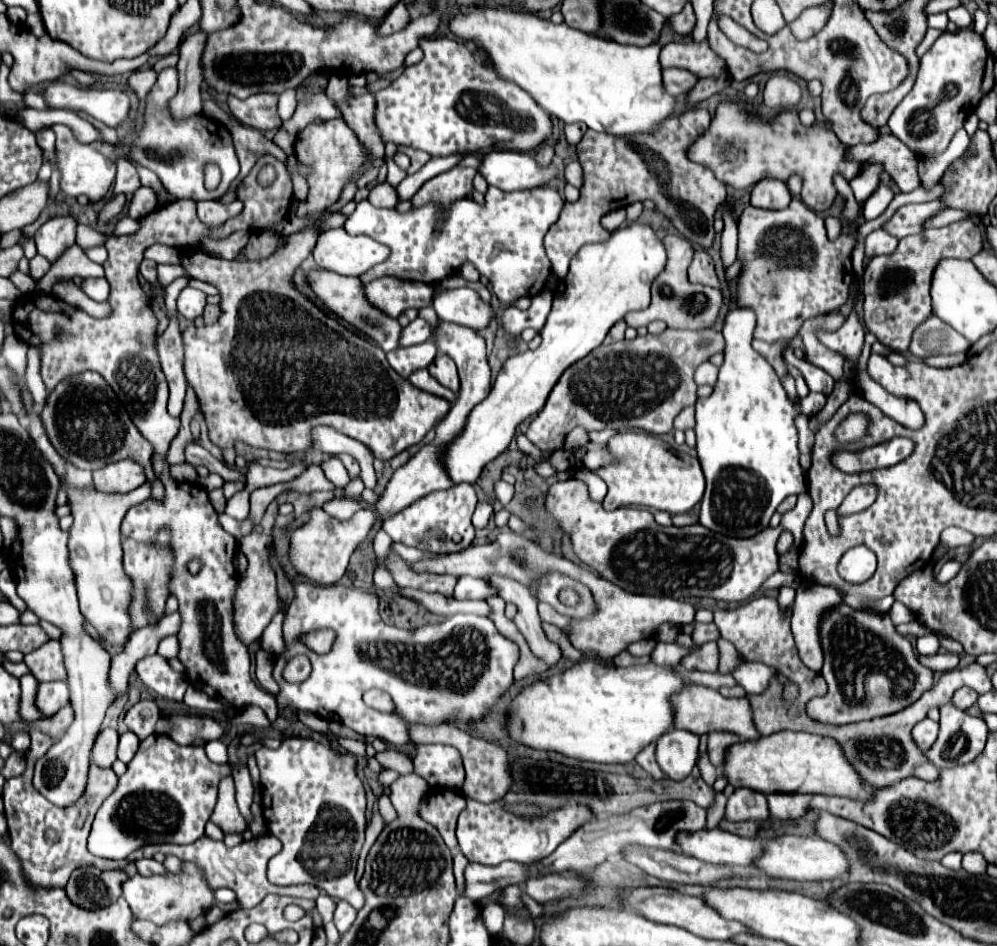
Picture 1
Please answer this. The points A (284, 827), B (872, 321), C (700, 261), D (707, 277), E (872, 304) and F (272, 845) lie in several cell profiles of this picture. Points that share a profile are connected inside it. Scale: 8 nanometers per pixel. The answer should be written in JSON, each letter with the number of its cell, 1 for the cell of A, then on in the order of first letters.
{"A":1,"B":2,"C":3,"D":3,"E":2,"F":4}

